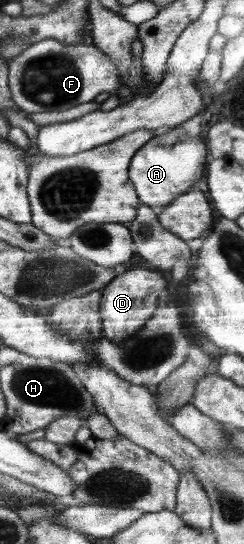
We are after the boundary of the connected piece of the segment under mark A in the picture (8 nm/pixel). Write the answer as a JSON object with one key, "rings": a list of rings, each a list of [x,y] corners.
{"rings":[[[183,129],[164,130],[160,136],[155,135],[150,142],[146,142],[142,151],[137,152],[138,159],[134,159],[134,167],[129,167],[129,178],[141,204],[157,210],[188,192],[204,175],[206,145],[198,136],[192,136]]]}

